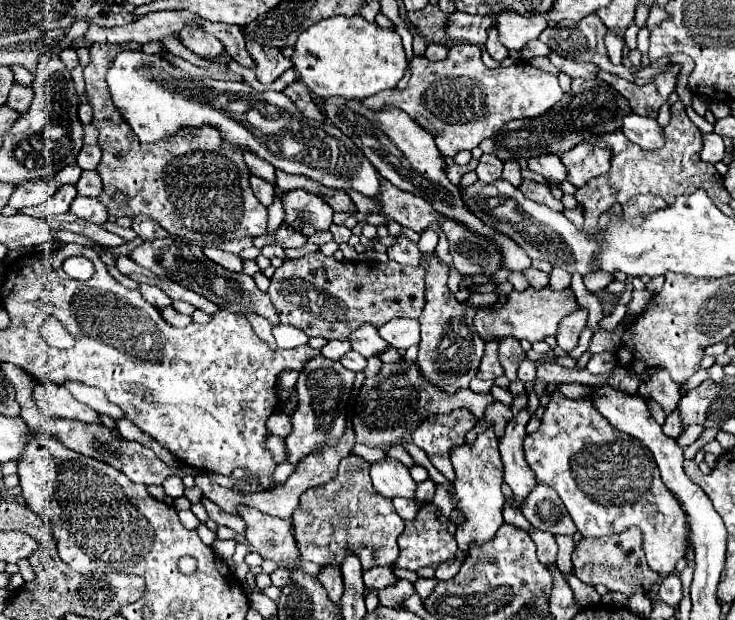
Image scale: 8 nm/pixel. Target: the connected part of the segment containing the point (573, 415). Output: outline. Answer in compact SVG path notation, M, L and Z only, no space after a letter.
M555 391L547 403L539 429L525 437L523 449L527 451L527 465L535 473L537 483L543 483L557 491L581 537L619 535L629 527L639 527L649 567L661 577L667 577L675 571L675 563L687 553L689 529L683 509L663 485L659 469L647 447L643 447L637 439L615 431L609 421L595 409L591 397L571 401L561 391Z

